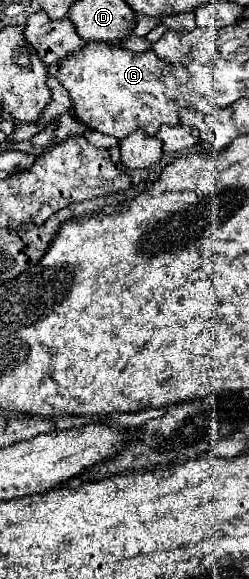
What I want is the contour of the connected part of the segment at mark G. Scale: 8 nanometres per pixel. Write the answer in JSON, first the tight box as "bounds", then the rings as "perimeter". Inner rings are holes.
{"bounds":[57,42,217,140],"perimeter":[[[87,42],[81,52],[75,52],[61,62],[61,70],[59,70],[57,78],[61,80],[61,84],[67,88],[69,96],[71,96],[75,116],[87,128],[115,136],[117,140],[129,136],[137,128],[143,128],[145,132],[149,132],[149,136],[155,136],[157,128],[163,124],[177,126],[179,110],[183,110],[183,108],[195,108],[199,112],[217,110],[217,108],[213,108],[213,104],[209,104],[209,100],[205,100],[205,96],[201,96],[195,90],[195,84],[183,64],[171,64],[167,60],[161,60],[153,50],[137,54],[137,52],[125,50],[121,46],[111,46],[105,42]]]}

